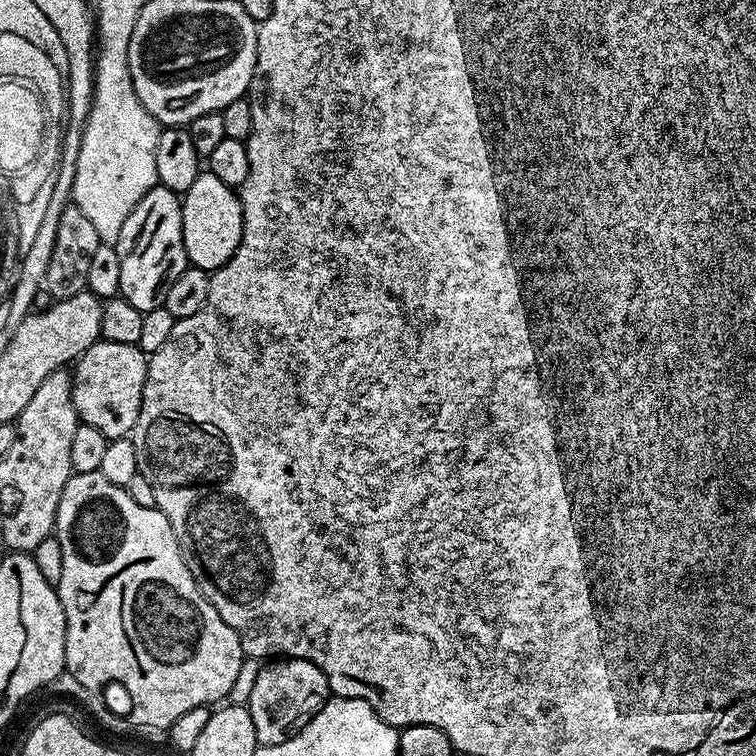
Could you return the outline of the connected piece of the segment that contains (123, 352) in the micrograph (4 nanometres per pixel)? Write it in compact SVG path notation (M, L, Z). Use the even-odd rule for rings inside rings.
M99 339L75 361L72 377L72 401L79 423L94 426L105 438L125 439L138 422L142 390L148 373L148 356L134 344Z

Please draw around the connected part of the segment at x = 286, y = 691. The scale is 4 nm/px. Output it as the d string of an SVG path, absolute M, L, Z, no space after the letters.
M245 658L238 670L238 678L234 678L234 686L230 689L227 699L234 704L246 705L250 718L254 718L254 734L257 745L277 744L286 742L294 734L324 709L324 704L330 699L328 679L326 674L314 662L309 660L294 660L291 658L276 658L260 672L261 661L256 658Z

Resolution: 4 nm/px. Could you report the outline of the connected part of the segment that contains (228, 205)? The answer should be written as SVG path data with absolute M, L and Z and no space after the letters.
M201 171L200 176L194 178L194 186L182 193L182 238L189 265L193 268L202 268L209 274L215 272L238 250L243 229L244 215L237 189L226 186L226 182L221 182L219 178L214 178L212 172Z

